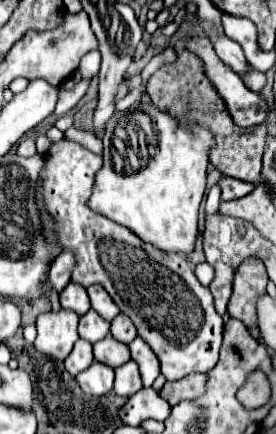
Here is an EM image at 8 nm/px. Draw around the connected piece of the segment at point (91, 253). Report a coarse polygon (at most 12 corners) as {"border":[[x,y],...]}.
{"border":[[48,149],[70,281],[100,283],[168,381],[218,363],[224,321],[188,259],[88,207],[100,155]]}

